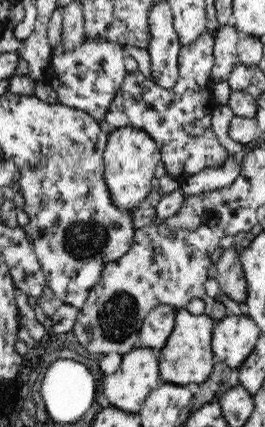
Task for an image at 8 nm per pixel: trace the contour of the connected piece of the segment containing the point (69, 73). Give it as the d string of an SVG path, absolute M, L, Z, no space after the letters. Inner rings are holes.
M84 32L84 38L72 50L66 50L61 41L52 47L42 80L56 91L60 104L87 112L100 122L105 120L110 103L128 74L124 65L125 56L121 44L99 36L90 37Z

